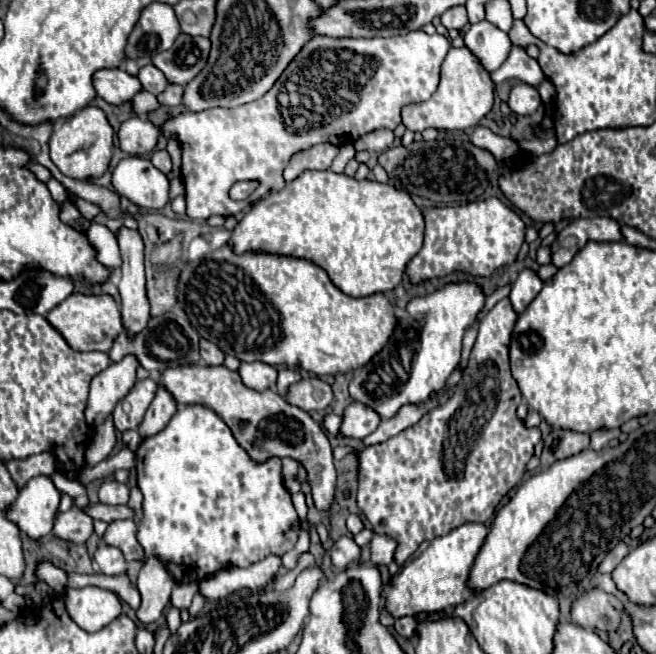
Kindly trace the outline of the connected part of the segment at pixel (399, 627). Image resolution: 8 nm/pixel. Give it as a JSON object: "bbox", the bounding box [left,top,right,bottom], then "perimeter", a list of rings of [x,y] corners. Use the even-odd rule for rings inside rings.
{"bbox":[395,616,415,638],"perimeter":[[[405,616],[405,618],[397,618],[395,620],[395,630],[405,636],[411,638],[415,634],[415,618],[413,616]]]}

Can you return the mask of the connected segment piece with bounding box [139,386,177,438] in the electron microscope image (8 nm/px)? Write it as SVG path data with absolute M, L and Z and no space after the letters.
M159 386L155 400L151 402L143 422L139 424L141 438L149 438L149 434L157 434L157 430L163 430L175 412L177 412L177 406L173 396L163 386Z

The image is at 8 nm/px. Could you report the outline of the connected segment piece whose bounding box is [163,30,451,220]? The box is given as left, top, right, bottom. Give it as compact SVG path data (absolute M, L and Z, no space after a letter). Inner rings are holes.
M423 30L391 38L325 38L313 36L283 70L275 86L259 100L237 108L207 108L203 112L183 112L165 122L165 136L177 136L183 150L181 180L187 198L187 216L207 220L213 214L235 216L247 210L253 202L277 192L285 186L283 168L289 158L315 144L331 142L343 146L355 142L367 132L389 128L401 122L401 108L413 102L425 102L437 90L439 68L451 44L441 34L425 34ZM239 180L259 180L257 190L243 202L229 198L229 190Z

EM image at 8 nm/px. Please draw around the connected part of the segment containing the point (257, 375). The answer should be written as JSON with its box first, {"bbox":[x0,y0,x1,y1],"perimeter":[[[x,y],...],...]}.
{"bbox":[239,362,277,390],"perimeter":[[[241,362],[239,366],[239,376],[243,380],[245,386],[253,388],[253,390],[267,390],[273,388],[275,390],[275,380],[277,380],[277,370],[265,362]]]}

